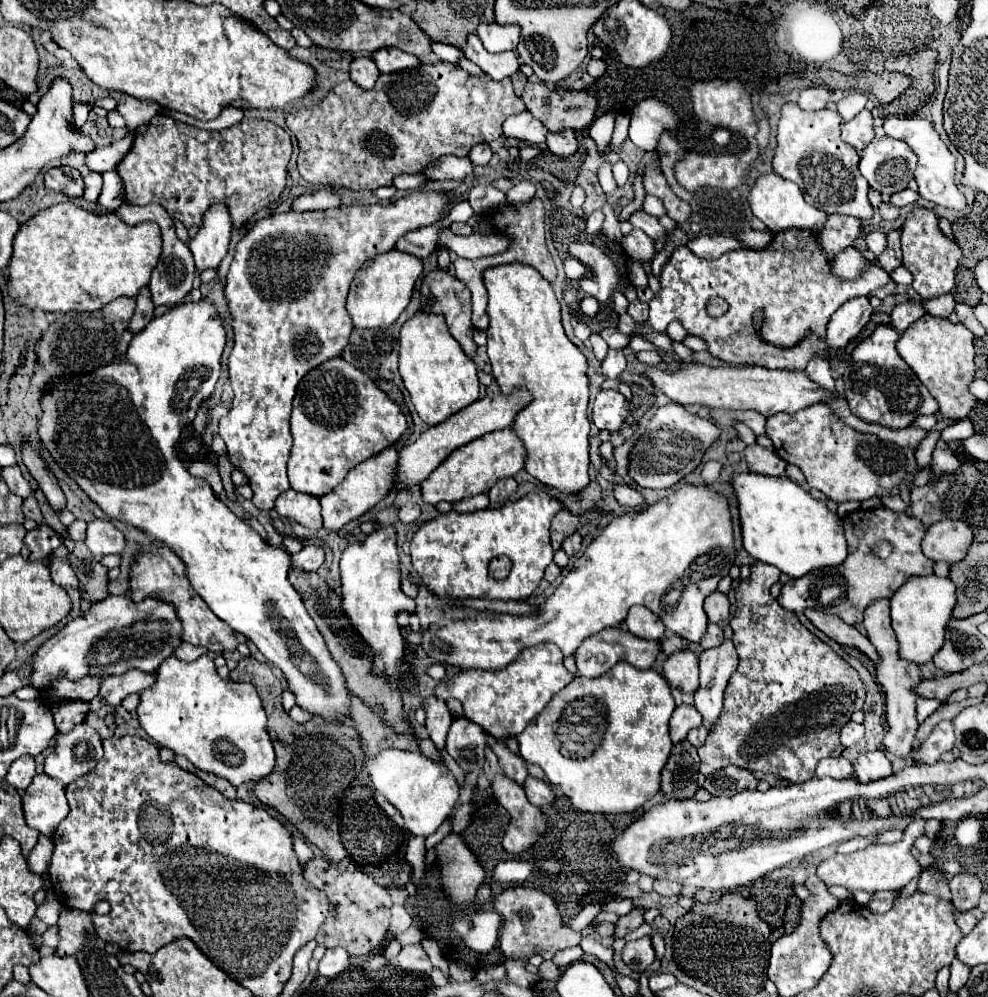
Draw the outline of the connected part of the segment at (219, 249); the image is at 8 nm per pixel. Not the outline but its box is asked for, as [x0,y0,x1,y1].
[190,204,232,268]

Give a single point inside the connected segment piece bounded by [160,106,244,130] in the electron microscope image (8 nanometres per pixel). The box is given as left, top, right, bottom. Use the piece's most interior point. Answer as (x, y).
(229, 116)

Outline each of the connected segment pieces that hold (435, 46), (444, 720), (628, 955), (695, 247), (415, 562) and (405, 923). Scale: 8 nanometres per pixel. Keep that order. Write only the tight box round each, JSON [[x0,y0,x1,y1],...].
[[432,42,460,64],[424,696,452,750],[622,938,654,972],[686,236,744,258],[410,492,562,602],[390,906,412,936]]

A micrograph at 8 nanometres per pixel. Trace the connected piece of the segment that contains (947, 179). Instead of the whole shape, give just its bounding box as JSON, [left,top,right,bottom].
[884,116,966,210]

